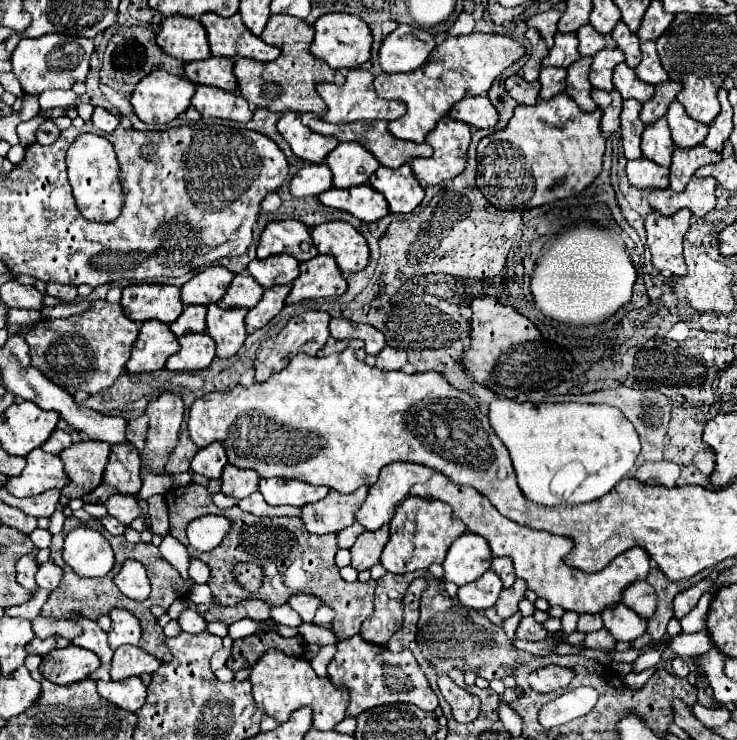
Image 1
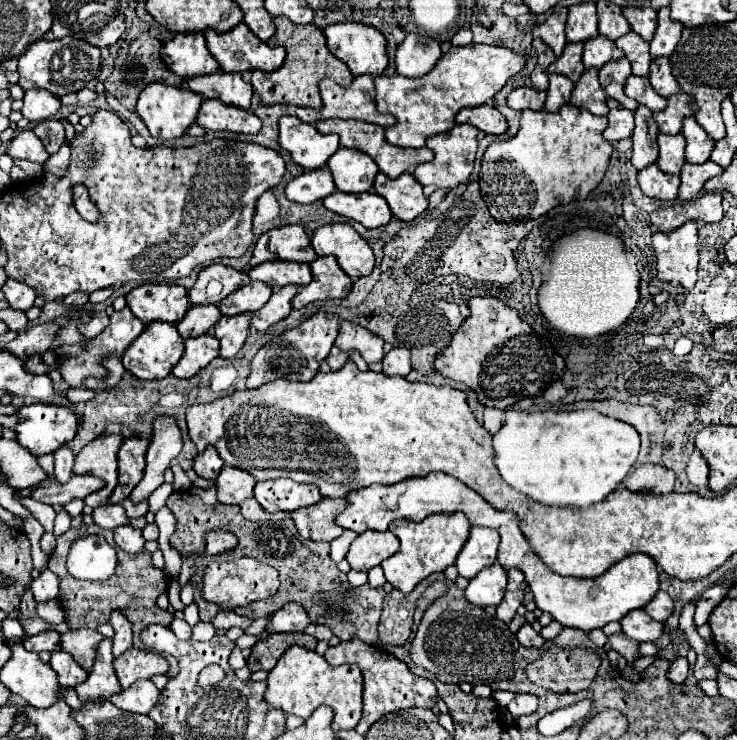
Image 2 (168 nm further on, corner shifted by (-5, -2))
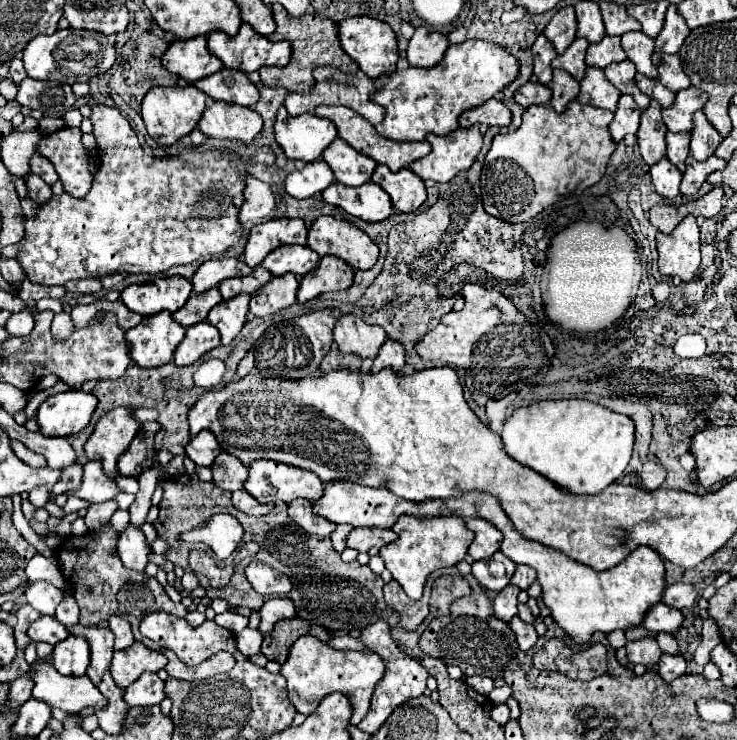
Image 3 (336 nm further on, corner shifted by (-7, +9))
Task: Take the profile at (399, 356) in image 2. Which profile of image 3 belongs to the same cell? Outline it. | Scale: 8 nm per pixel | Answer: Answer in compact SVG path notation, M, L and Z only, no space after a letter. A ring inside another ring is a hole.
M387 340L387 342L381 346L377 358L373 360L371 372L377 374L377 372L383 370L383 368L391 368L391 370L397 374L397 372L401 372L403 364L405 364L405 348L403 348L399 342L395 342L395 340Z

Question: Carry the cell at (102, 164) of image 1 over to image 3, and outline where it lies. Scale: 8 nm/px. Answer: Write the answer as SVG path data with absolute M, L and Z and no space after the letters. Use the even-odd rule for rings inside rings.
M64 127L41 136L37 142L37 152L55 166L65 192L75 198L83 198L93 182L93 174L88 168L89 156L84 156L87 153L80 141L80 132L80 128Z

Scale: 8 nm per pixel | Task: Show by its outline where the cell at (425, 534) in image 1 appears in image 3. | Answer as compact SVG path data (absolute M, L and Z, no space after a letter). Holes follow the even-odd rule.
M401 516L393 532L399 532L399 538L379 550L379 556L385 562L385 568L393 574L393 578L403 586L405 594L411 600L419 600L423 594L423 586L427 582L427 576L439 568L455 566L461 562L467 554L467 548L473 540L471 530L467 530L463 518L455 516L439 516L439 518L413 518L413 516Z

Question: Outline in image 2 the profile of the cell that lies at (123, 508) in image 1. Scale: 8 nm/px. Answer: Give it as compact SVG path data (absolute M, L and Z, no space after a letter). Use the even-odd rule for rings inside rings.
M105 505L105 507L93 509L93 521L103 529L115 529L119 525L127 525L129 517L123 505Z

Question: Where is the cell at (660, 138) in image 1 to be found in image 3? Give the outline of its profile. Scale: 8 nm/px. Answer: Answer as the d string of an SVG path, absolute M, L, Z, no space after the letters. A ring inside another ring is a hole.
M667 132L667 158L675 164L681 172L685 170L685 160L689 156L689 142L691 134L675 134Z

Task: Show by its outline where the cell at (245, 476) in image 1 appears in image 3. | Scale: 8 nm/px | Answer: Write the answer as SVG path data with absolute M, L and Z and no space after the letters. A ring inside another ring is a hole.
M221 452L213 466L211 466L211 472L213 472L213 484L219 486L221 490L241 490L245 480L247 480L247 468L243 466L243 462L239 462L235 456L227 454L227 452Z

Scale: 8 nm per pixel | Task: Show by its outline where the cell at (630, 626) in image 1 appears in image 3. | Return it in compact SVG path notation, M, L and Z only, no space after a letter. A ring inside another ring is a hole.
M655 604L645 620L643 620L643 628L653 630L653 632L667 632L667 634L677 634L677 630L681 628L683 622L683 614L677 608L671 608L667 604Z

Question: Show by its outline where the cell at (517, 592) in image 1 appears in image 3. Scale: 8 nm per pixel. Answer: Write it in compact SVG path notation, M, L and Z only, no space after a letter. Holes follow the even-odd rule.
M509 584L507 588L503 588L497 594L497 598L493 600L493 614L495 614L495 618L499 618L503 622L509 622L517 614L517 594L519 592L521 592L519 588Z

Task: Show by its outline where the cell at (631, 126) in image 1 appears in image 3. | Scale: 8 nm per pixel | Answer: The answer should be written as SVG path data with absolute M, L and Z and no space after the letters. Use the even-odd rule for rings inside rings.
M651 100L649 108L641 114L641 126L637 132L641 156L649 166L665 158L667 154L665 134L667 134L667 126L661 120L661 104L657 100Z

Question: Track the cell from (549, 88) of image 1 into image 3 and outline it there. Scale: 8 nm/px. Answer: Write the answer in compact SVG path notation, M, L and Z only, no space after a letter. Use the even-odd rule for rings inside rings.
M553 70L553 82L551 82L553 98L551 98L551 108L555 112L563 112L569 102L573 102L579 94L579 82L569 76L563 70Z

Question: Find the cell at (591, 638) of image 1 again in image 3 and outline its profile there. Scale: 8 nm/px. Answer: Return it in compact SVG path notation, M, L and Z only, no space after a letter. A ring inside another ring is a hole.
M643 638L637 642L627 642L627 656L631 664L645 664L645 666L653 666L659 662L661 658L661 648L657 646L655 638Z

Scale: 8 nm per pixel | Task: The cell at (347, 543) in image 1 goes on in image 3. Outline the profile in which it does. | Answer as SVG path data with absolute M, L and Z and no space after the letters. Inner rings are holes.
M339 524L339 526L335 528L335 532L331 534L331 542L333 542L333 548L335 548L337 552L343 552L343 550L345 550L345 540L347 540L347 536L349 536L351 530L353 530L353 528L351 528L349 524Z

